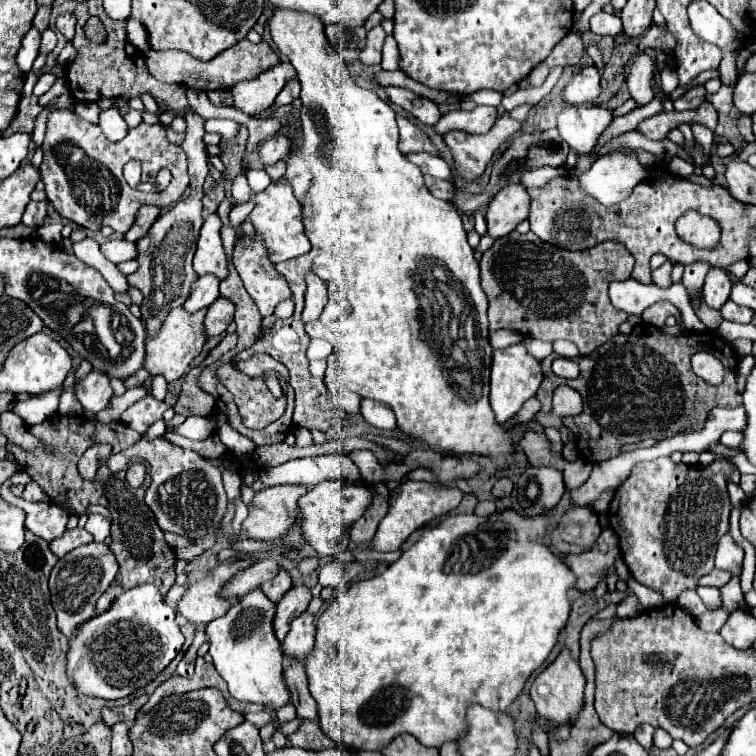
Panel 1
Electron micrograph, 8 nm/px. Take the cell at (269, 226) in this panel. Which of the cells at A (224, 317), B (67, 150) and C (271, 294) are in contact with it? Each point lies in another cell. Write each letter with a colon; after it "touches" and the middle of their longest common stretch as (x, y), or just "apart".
A: apart
B: apart
C: touches (266, 250)

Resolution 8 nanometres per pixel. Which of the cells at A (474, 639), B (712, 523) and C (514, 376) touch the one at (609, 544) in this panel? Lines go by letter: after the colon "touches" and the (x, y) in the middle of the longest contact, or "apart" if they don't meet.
A: touches (570, 569)
B: touches (617, 538)
C: apart

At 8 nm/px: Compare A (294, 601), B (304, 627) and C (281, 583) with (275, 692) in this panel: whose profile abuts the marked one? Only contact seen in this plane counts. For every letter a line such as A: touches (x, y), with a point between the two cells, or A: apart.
A: touches (272, 625)
B: touches (282, 651)
C: touches (267, 596)

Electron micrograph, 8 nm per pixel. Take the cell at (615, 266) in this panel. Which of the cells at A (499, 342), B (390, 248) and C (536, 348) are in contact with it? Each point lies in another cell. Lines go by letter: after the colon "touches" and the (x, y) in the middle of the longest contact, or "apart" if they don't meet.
A: touches (509, 329)
B: touches (485, 296)
C: touches (538, 339)

